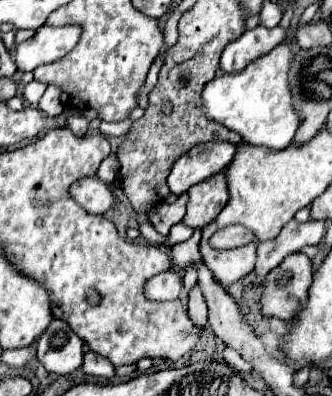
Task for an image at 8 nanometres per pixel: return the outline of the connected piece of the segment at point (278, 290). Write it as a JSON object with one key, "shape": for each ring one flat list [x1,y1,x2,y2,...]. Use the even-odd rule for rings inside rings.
{"shape":[[304,254,288,256,264,280,262,312,264,316,278,316,290,320,298,312,312,284,312,260]]}

